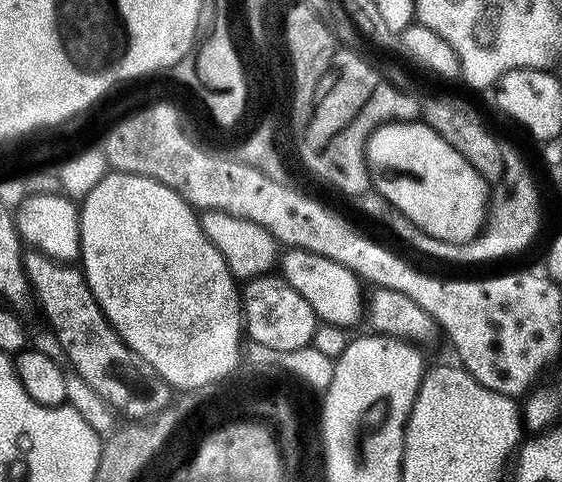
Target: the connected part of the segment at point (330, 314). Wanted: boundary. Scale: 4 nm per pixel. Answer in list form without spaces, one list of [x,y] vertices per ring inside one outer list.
[[[288,248],[281,257],[281,275],[313,307],[316,318],[324,325],[336,325],[350,330],[365,317],[365,285],[349,267],[341,267],[333,259],[325,259],[325,255],[317,255],[313,251]]]

